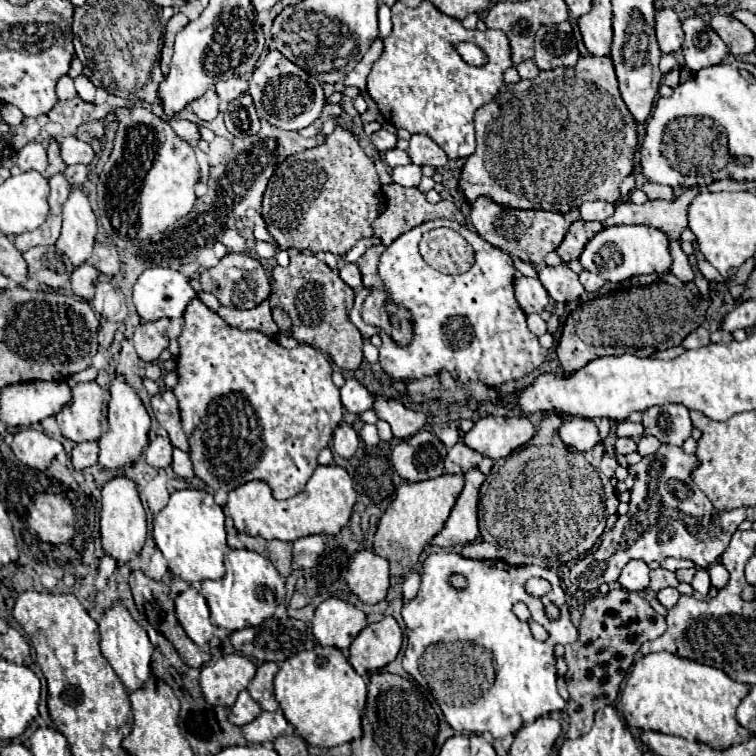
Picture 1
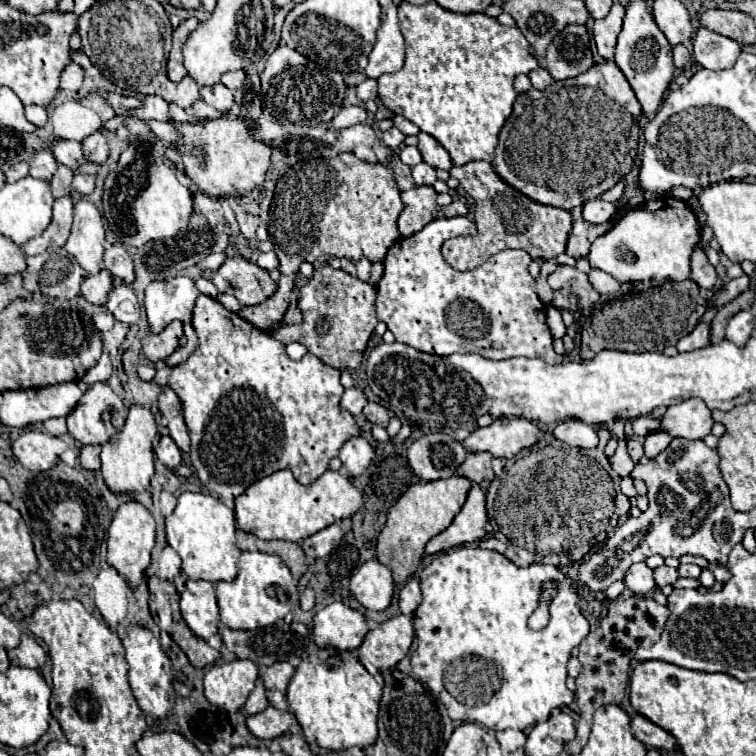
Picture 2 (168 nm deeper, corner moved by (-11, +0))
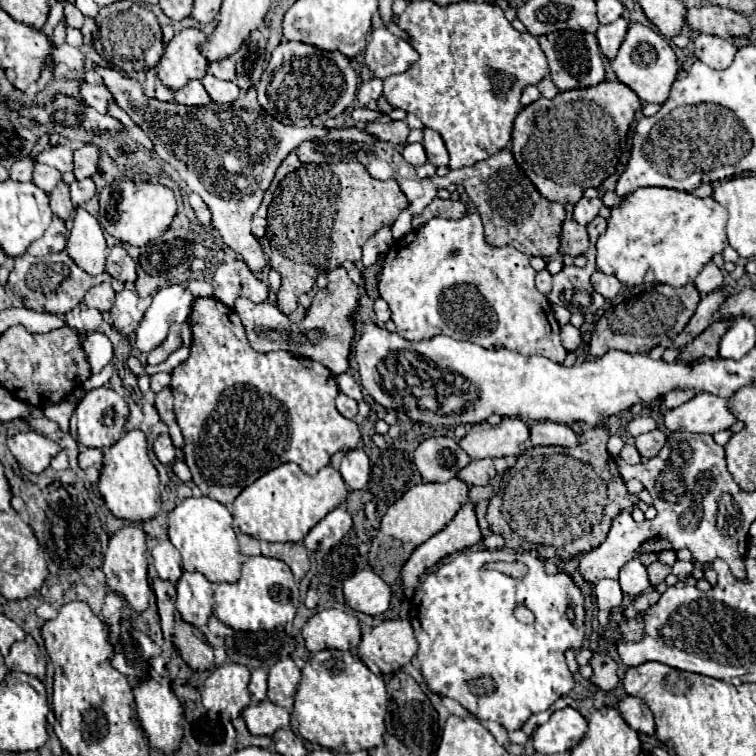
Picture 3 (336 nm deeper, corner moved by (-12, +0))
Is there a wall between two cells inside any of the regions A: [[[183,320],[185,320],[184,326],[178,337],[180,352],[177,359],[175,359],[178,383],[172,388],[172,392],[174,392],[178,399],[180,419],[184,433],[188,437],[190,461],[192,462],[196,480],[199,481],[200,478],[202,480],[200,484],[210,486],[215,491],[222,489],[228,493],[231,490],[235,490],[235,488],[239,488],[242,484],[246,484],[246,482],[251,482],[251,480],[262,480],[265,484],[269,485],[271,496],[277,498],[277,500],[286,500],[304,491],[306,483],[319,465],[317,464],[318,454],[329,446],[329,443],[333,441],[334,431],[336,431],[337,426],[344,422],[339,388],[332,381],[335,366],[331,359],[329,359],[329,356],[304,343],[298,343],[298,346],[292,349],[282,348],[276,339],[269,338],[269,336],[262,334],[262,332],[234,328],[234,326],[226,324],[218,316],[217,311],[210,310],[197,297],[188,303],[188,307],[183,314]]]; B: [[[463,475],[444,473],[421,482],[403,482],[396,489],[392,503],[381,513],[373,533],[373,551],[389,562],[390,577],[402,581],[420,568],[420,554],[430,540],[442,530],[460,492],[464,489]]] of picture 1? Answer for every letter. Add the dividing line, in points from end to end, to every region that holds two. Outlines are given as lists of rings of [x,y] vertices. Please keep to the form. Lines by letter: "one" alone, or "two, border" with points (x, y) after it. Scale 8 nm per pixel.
A: one
B: one

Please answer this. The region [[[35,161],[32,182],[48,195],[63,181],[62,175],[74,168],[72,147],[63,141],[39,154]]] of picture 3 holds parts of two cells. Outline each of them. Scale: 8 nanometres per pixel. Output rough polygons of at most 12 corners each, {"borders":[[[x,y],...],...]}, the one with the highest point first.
{"borders":[[[61,141],[37,157],[36,163],[72,172],[73,151]],[[34,164],[32,182],[51,195],[62,175],[52,166]]]}

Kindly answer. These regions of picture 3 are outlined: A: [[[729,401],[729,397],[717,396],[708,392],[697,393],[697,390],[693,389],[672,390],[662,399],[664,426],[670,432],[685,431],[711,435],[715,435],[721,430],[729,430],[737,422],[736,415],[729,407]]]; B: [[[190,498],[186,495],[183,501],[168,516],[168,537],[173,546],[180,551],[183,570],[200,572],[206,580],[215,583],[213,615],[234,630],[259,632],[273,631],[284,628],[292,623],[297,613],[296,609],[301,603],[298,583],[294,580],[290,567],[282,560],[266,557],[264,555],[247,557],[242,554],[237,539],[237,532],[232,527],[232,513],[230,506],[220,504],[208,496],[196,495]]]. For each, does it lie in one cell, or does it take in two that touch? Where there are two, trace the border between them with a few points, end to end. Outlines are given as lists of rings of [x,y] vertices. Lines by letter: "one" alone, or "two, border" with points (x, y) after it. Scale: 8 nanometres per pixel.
A: two, border (696, 392), (683, 403), (663, 410)
B: two, border (246, 556), (241, 564), (237, 580), (231, 582), (223, 581), (216, 584)

